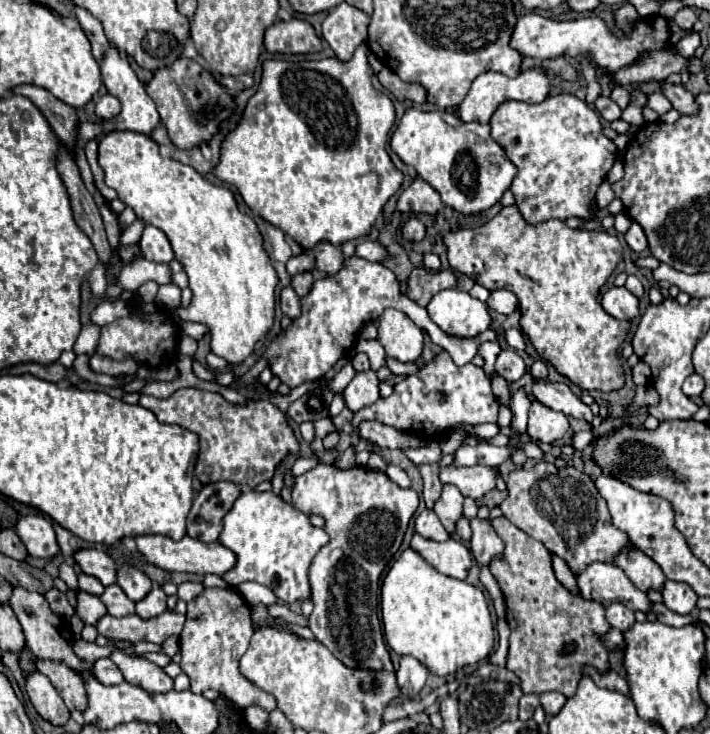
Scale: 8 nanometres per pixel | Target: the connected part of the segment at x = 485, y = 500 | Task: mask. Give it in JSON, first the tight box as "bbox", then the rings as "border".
{"bbox":[475,489,507,509],"border":[[[491,489],[489,493],[485,493],[483,497],[479,497],[479,499],[475,499],[475,503],[477,503],[477,507],[489,507],[489,509],[493,509],[493,507],[497,507],[497,505],[501,505],[501,501],[507,497],[507,489],[505,491],[499,491],[499,489]]]}

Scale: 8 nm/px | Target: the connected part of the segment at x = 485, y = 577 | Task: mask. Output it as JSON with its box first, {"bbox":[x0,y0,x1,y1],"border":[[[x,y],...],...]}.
{"bbox":[480,566,505,618],"border":[[[483,566],[480,568],[480,581],[492,598],[497,617],[505,618],[505,600],[500,590],[500,587],[488,566]]]}

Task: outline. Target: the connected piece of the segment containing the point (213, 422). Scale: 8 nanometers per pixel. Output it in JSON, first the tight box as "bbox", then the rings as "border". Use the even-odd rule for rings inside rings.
{"bbox":[139,389,299,489],"border":[[[181,389],[167,399],[141,395],[139,405],[149,409],[161,423],[175,423],[199,437],[195,475],[203,485],[233,481],[253,489],[263,481],[271,481],[275,465],[299,449],[285,415],[269,401],[249,401],[247,407],[239,407],[227,403],[219,393]]]}

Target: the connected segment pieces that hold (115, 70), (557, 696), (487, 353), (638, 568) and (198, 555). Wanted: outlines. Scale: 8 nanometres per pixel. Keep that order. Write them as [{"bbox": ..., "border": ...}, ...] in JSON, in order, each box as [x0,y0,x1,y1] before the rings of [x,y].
[{"bbox":[99,47,159,135],"border":[[[109,47],[105,55],[99,59],[99,67],[101,67],[101,77],[107,91],[121,101],[121,113],[115,119],[103,123],[105,131],[137,131],[137,133],[149,135],[159,125],[159,113],[155,109],[155,101],[147,95],[145,85],[137,79],[135,71],[129,67],[129,61],[121,57],[115,47]]]},{"bbox":[541,691,567,717],"border":[[[549,691],[549,693],[541,693],[541,707],[545,709],[545,715],[547,717],[553,717],[559,713],[559,709],[563,707],[563,703],[567,701],[561,693],[555,693],[555,691]]]},{"bbox":[479,343,501,379],"border":[[[481,343],[481,347],[479,347],[479,355],[481,355],[483,361],[485,361],[482,368],[489,379],[493,379],[493,377],[497,375],[495,371],[495,361],[499,351],[501,351],[499,343]]]},{"bbox":[617,549,665,591],"border":[[[625,549],[617,561],[617,567],[621,567],[625,571],[625,575],[631,579],[631,583],[641,589],[641,591],[663,591],[665,585],[665,573],[661,571],[661,567],[649,559],[645,553],[641,553],[639,549]]]},{"bbox":[135,535,233,575],"border":[[[139,535],[135,537],[135,545],[137,551],[147,559],[147,563],[165,569],[165,571],[187,571],[187,573],[197,573],[197,575],[207,575],[207,573],[225,573],[233,567],[233,553],[229,553],[229,549],[225,549],[221,543],[203,543],[197,539],[191,539],[189,535],[185,535],[179,541],[173,541],[169,537],[163,535]]]}]

